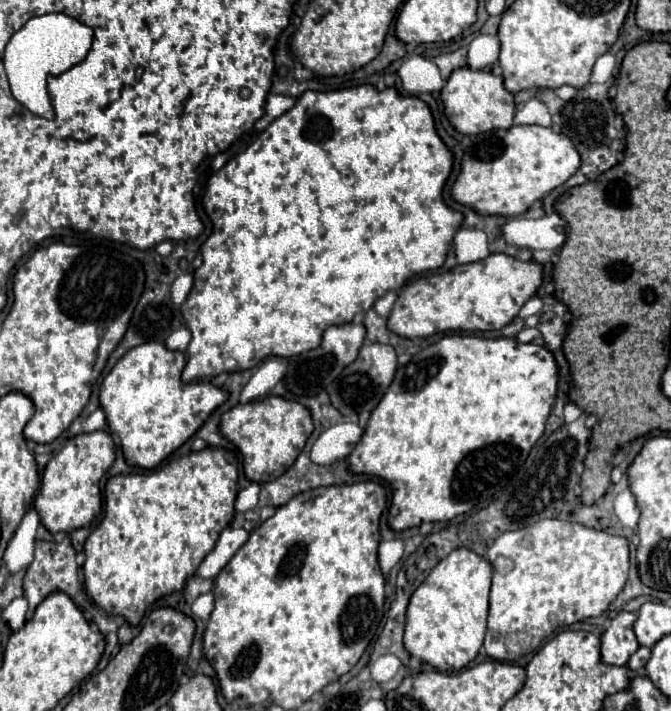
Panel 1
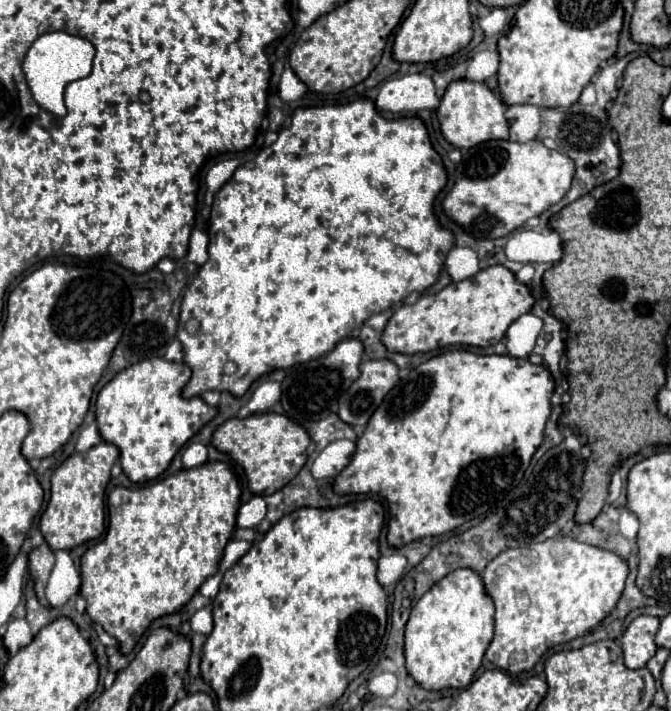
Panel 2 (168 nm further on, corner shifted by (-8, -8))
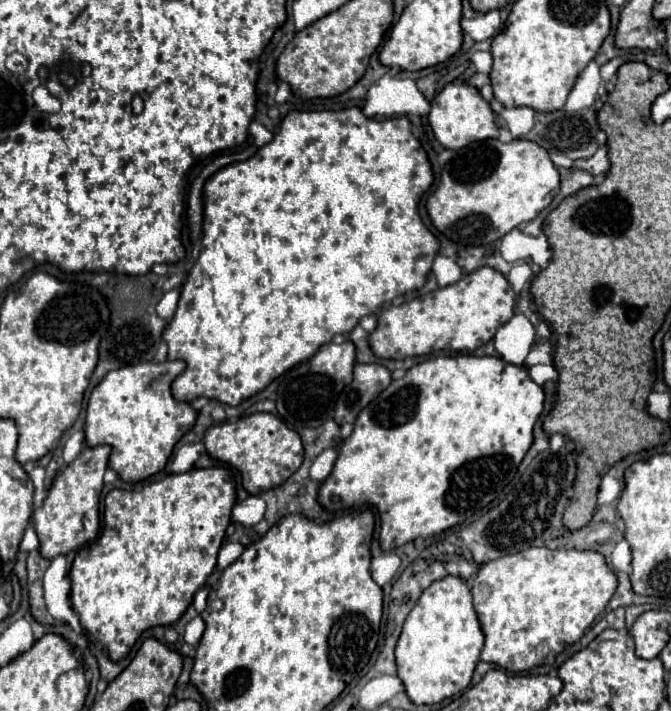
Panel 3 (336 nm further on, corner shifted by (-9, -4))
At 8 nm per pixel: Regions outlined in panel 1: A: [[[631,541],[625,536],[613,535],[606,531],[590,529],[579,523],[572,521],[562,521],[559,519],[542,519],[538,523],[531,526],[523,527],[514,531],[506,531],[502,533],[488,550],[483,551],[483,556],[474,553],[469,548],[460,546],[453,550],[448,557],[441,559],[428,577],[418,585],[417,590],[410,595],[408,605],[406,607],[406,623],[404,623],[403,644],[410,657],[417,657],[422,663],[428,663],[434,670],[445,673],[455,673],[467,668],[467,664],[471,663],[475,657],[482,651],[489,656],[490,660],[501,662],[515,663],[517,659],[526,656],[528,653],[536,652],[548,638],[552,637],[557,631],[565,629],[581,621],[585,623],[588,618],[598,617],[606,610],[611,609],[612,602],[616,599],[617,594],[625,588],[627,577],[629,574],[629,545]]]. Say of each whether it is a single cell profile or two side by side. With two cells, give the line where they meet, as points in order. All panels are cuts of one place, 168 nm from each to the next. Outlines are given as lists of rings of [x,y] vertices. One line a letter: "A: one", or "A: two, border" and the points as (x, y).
A: two, border (483, 555), (490, 564), (491, 569), (483, 650)

